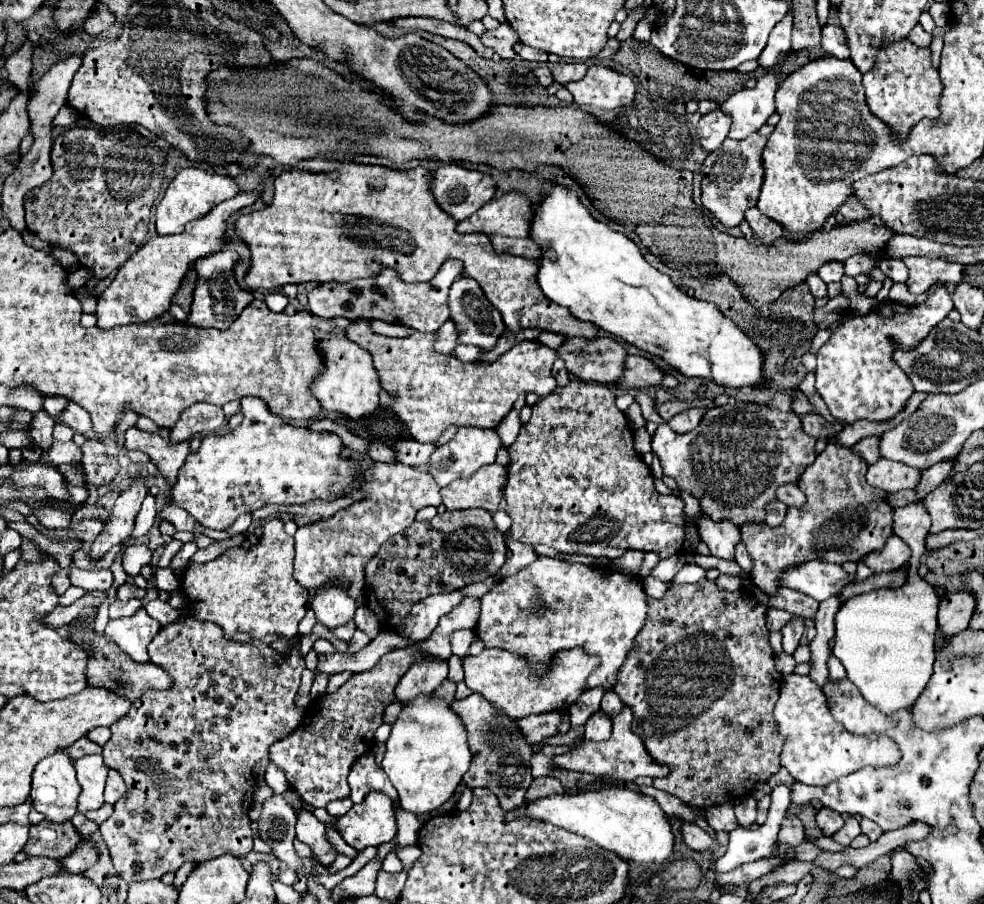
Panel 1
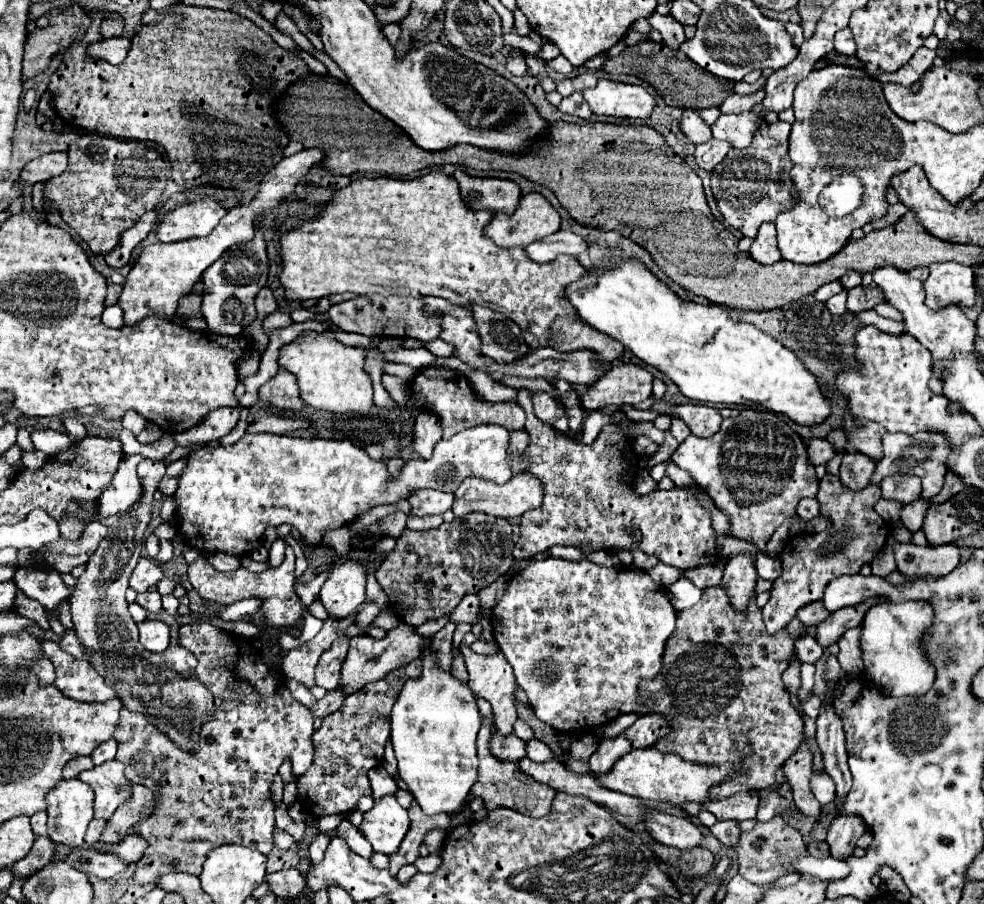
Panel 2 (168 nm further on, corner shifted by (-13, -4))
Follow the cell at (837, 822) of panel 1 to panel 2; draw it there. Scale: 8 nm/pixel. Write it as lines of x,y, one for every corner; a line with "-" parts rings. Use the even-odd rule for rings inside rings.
837,816
827,832
827,844
831,846
831,856
833,858
843,858
853,854
853,848
857,844
857,838
865,832
865,822
859,816

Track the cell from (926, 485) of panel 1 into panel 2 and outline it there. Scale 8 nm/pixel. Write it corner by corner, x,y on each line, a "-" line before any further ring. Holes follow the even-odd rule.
919,498
913,504
907,504
901,510
901,522
903,522
903,526
907,526
911,532
917,532
923,526
927,508
931,508
931,500
921,500

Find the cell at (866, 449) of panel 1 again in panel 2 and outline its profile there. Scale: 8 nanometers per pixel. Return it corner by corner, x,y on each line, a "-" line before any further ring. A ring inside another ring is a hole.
847,452
841,462
839,478
851,490
861,490
867,486
867,482
871,482
873,470
877,464
879,464
879,460
863,454
863,452

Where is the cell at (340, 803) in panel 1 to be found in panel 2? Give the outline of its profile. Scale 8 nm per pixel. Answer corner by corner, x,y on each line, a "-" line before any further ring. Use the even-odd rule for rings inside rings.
334,814
330,816
323,816
319,818
319,832
324,833
325,831
334,830
341,823
342,817
340,815

